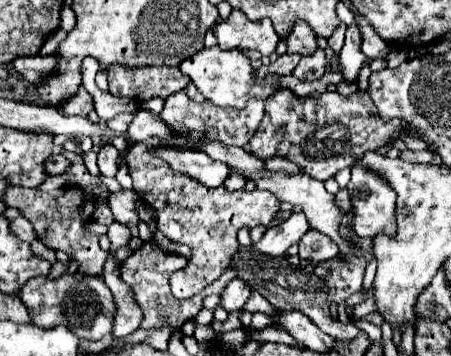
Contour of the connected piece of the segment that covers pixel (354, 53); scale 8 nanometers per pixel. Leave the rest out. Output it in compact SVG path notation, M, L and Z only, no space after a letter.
M352 23L346 29L346 41L340 51L340 65L342 65L340 71L344 73L346 81L354 81L358 77L358 71L362 69L362 65L368 61L368 57L360 51L360 43L362 43L360 29L356 23Z

